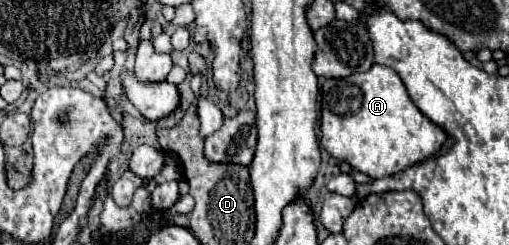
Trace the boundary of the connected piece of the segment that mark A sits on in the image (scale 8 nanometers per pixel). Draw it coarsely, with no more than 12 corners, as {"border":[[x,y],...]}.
{"border":[[380,64],[322,84],[320,144],[370,178],[446,132]]}

